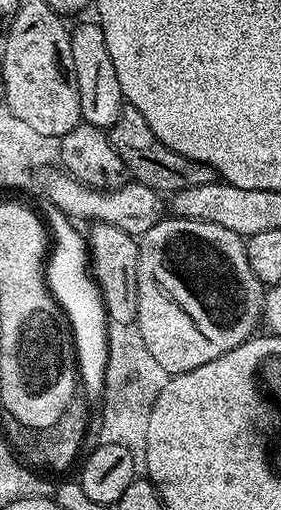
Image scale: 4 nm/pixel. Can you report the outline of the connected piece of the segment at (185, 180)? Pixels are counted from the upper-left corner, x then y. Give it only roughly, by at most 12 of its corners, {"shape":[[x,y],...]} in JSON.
{"shape":[[124,106],[109,128],[126,174],[160,193],[216,182]]}

